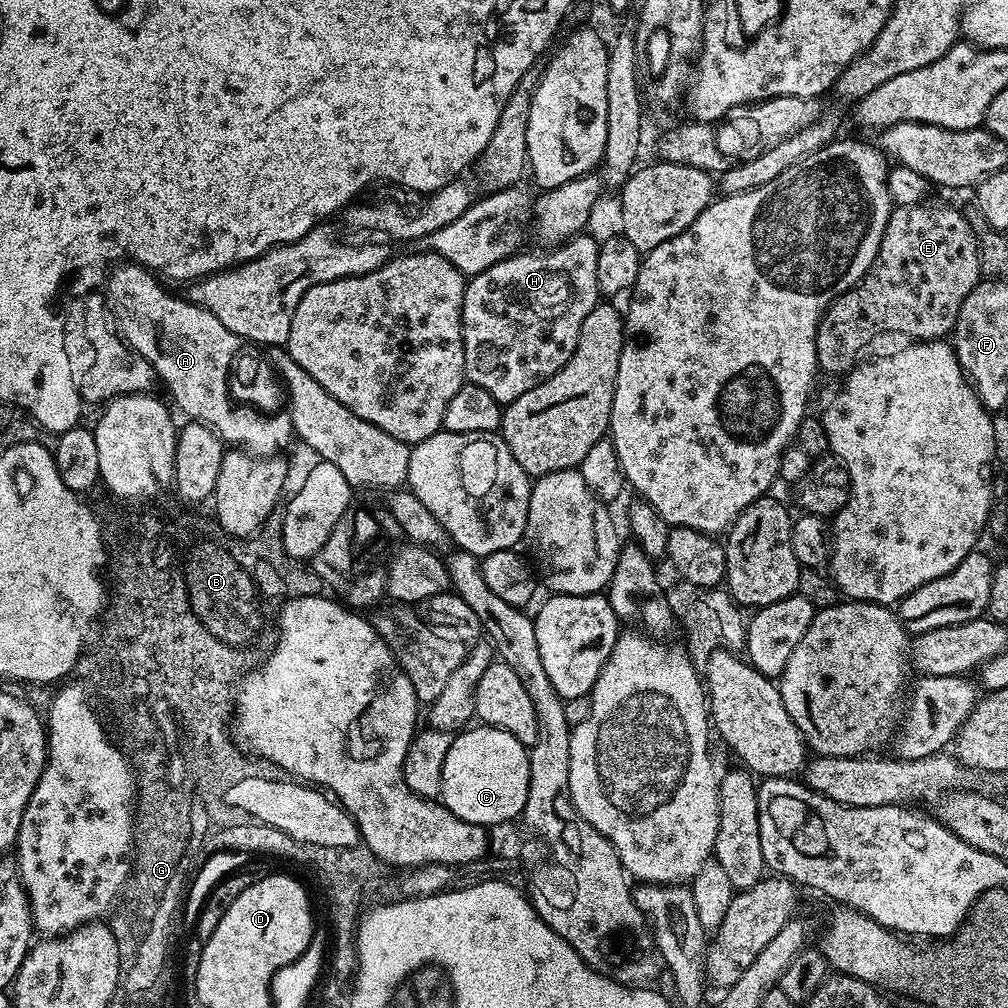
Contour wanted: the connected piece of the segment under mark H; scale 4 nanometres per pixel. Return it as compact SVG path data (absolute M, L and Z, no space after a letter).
M588 235L574 236L563 244L540 250L544 252L513 254L465 283L460 319L463 379L494 394L501 406L514 403L519 396L526 394L526 390L550 379L555 372L562 370L562 366L566 366L566 362L570 362L570 354L574 354L574 346L578 346L578 330L582 330L586 314L601 303L602 293L598 286L600 246L597 237Z

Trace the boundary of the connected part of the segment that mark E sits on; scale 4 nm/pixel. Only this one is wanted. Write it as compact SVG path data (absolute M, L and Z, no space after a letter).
M921 202L919 204L906 204L893 207L892 216L888 220L886 230L882 234L882 242L878 246L878 254L874 258L870 270L853 288L846 290L840 296L836 297L836 299L832 301L832 305L825 310L824 316L820 319L820 325L816 327L816 363L821 373L840 372L839 374L847 374L851 372L861 359L860 351L862 351L875 336L880 336L883 332L905 332L906 335L912 336L908 338L915 338L917 341L922 341L938 340L947 337L947 332L949 335L949 333L955 329L956 319L962 310L962 302L966 302L966 294L970 294L970 290L974 290L974 286L979 284L982 279L979 246L976 242L975 234L971 232L971 228L967 225L966 218L963 217L959 207L951 208L948 204L928 203L929 202Z

